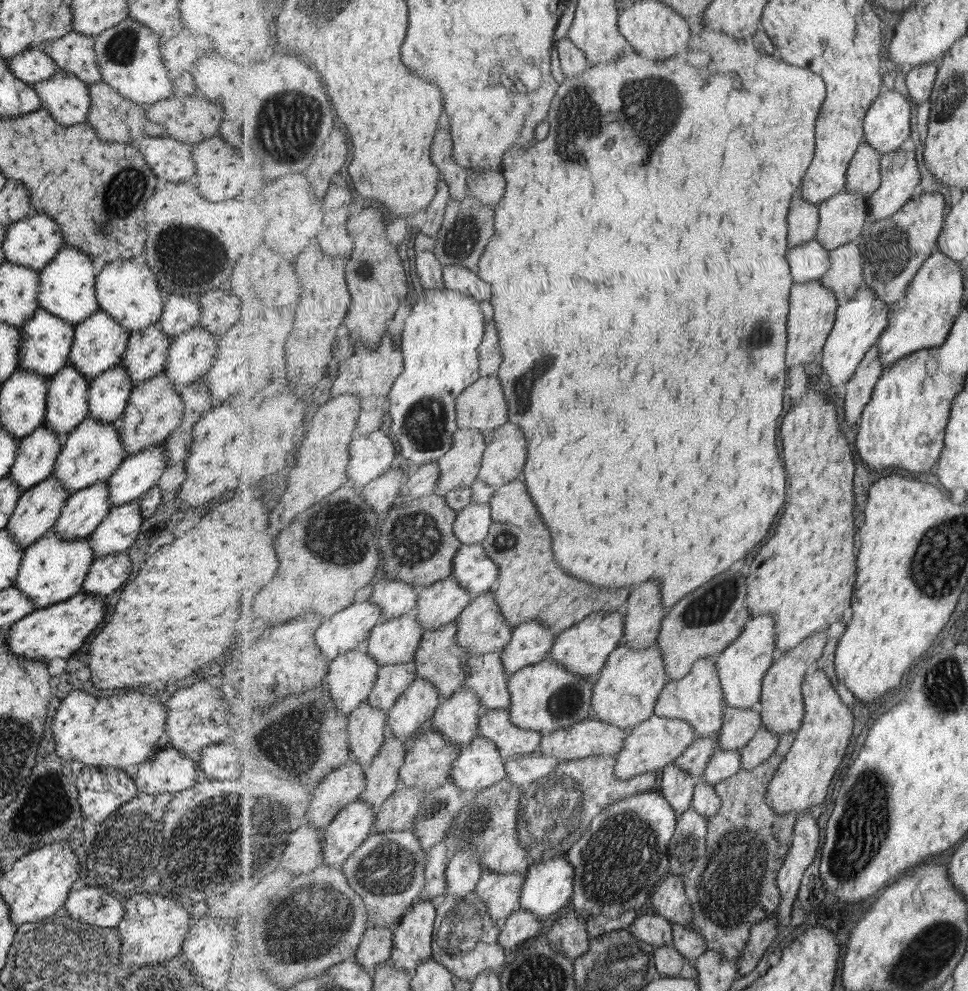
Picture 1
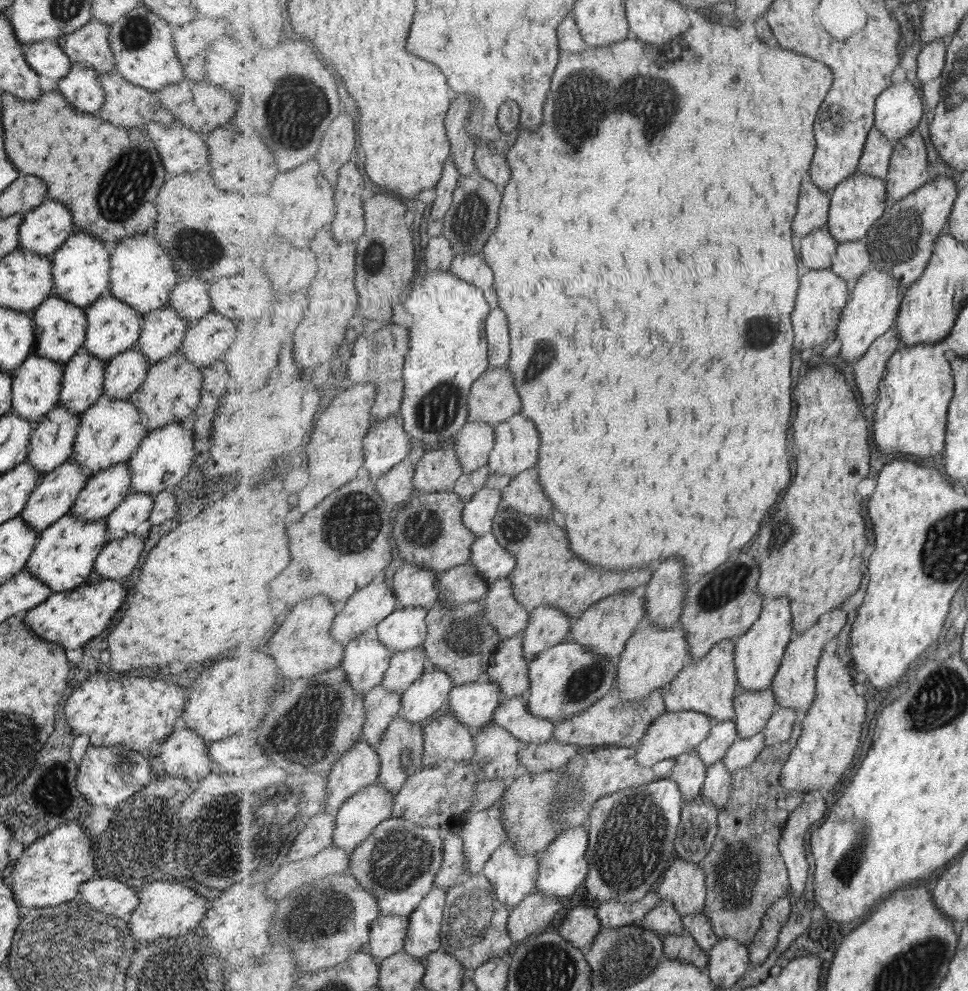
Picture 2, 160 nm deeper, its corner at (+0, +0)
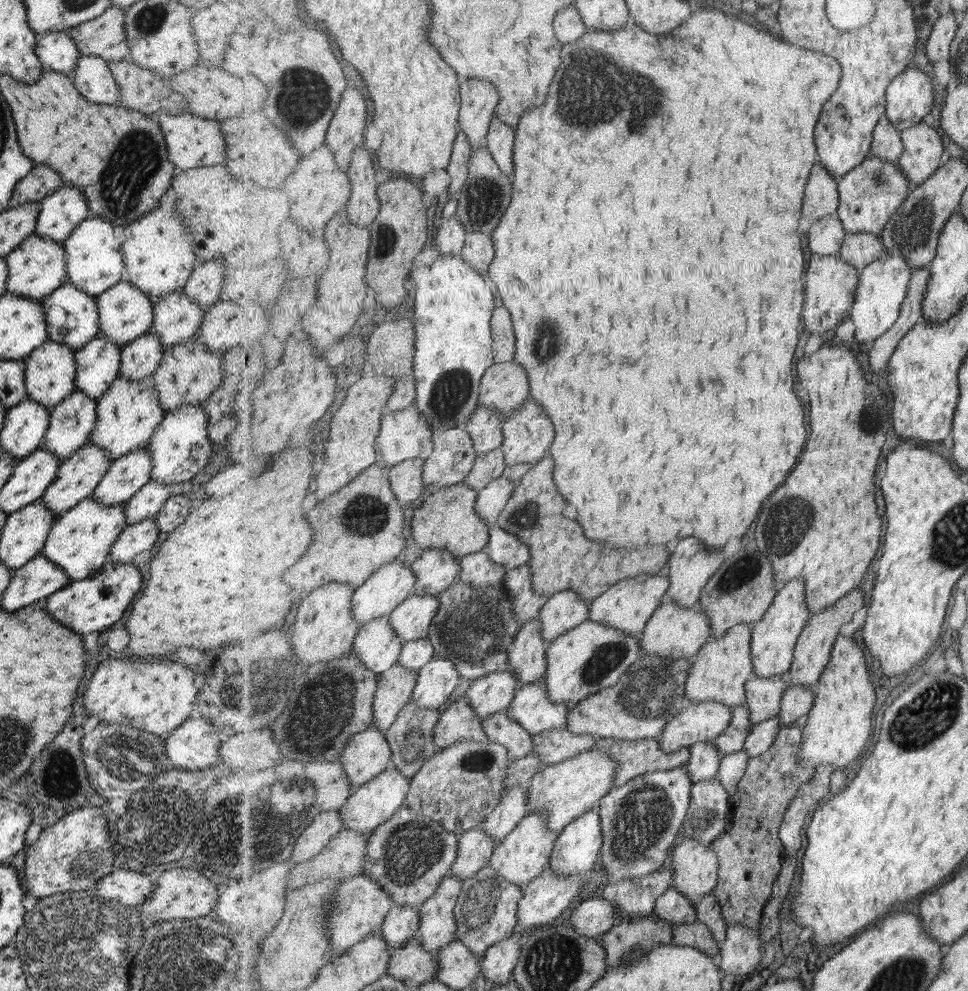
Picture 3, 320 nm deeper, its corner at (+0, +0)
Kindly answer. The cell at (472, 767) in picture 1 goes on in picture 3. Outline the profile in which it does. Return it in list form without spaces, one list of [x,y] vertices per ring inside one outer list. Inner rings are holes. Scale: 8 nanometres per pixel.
[[[508,709],[491,714],[482,721],[489,742],[501,744],[509,750],[511,764],[533,752],[534,736],[531,736],[517,719],[508,713]]]

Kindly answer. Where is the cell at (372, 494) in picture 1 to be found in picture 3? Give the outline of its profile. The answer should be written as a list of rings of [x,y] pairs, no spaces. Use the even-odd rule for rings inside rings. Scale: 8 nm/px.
[[[415,457],[388,468],[392,489],[401,504],[413,502],[429,492],[423,476],[425,463],[425,459]]]

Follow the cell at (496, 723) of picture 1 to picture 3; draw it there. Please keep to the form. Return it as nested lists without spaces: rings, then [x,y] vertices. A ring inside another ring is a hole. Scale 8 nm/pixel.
[[[541,678],[519,687],[508,713],[516,718],[531,736],[537,736],[547,730],[567,729],[570,707],[566,702],[553,702],[547,681]]]

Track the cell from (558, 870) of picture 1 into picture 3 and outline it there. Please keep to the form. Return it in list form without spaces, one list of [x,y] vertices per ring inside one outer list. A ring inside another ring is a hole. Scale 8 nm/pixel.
[[[597,808],[582,814],[561,831],[549,866],[558,875],[582,875],[595,866],[602,846],[604,824]]]

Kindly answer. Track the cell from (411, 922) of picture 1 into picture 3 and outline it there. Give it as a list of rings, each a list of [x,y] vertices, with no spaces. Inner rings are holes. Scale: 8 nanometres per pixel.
[[[447,876],[437,892],[420,907],[422,921],[417,938],[430,951],[452,943],[458,931],[457,903],[464,887],[459,877]]]

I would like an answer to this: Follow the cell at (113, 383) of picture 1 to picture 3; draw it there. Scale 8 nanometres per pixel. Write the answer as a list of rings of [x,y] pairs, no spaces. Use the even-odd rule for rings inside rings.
[[[151,332],[126,342],[120,347],[118,377],[123,380],[147,381],[162,357],[162,342]]]

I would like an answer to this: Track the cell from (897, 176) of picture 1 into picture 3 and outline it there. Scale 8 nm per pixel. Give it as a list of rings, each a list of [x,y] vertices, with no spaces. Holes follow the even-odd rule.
[[[928,120],[900,133],[905,150],[899,159],[899,167],[906,172],[913,188],[923,184],[941,167],[946,158],[945,142],[941,132],[933,128]]]

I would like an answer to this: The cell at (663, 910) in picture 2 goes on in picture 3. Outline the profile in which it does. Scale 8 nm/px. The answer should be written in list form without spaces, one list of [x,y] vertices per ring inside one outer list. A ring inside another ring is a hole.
[[[675,888],[658,898],[653,914],[661,920],[669,921],[674,927],[699,920],[695,902]]]

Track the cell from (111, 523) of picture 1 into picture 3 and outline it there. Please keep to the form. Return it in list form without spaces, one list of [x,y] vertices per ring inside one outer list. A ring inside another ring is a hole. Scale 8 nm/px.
[[[147,481],[124,503],[126,524],[135,524],[144,518],[153,518],[170,497],[171,490],[173,490],[171,483],[166,485],[157,481]]]

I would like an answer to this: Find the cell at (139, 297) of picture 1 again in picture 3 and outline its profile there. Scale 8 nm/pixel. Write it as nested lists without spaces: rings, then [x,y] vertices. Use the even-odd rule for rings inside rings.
[[[167,194],[155,208],[126,224],[123,236],[125,240],[120,246],[124,267],[119,280],[136,286],[151,302],[161,295],[179,290],[197,264],[189,244],[189,233],[185,230],[183,220],[175,220],[173,198]]]

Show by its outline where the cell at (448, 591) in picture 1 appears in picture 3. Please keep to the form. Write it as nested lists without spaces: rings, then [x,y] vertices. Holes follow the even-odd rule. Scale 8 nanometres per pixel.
[[[485,550],[468,554],[461,558],[461,581],[467,581],[474,587],[501,587],[508,570],[495,562]]]

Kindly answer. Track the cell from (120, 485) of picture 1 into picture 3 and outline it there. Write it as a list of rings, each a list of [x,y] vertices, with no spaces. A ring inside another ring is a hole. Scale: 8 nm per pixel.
[[[202,404],[183,405],[173,412],[165,413],[145,446],[150,450],[151,455],[149,481],[168,485],[189,479],[196,480],[200,475],[205,474],[203,466],[209,462],[207,458],[210,457],[217,440],[214,431],[209,428]]]

